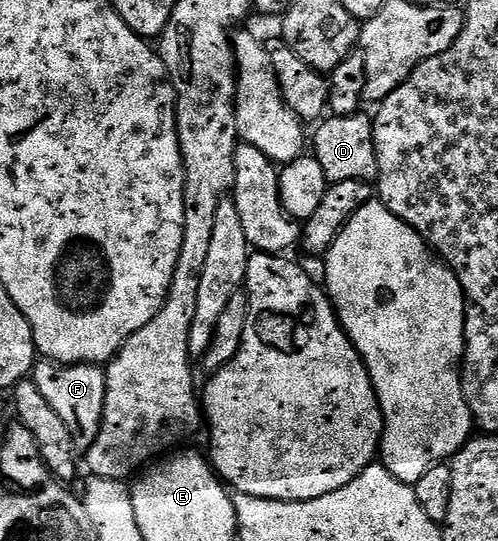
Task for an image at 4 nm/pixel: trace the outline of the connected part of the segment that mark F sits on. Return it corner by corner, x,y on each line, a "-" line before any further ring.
41,359
32,369
30,379
42,390
58,418
62,418
77,453
87,454
90,446
94,446
94,438
98,438
104,417
105,369
99,364
57,364
54,360

